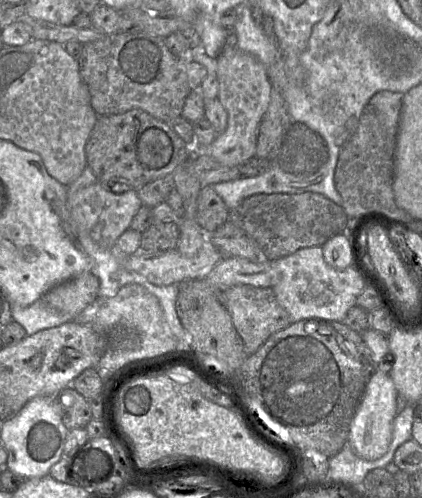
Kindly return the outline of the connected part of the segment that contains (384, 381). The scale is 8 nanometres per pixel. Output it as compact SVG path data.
M376 370L371 375L361 404L351 422L348 445L365 460L374 460L387 451L391 442L393 422L398 413L398 393L389 373Z

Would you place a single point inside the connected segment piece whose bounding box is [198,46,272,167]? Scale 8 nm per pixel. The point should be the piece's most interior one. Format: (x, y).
(244, 90)

